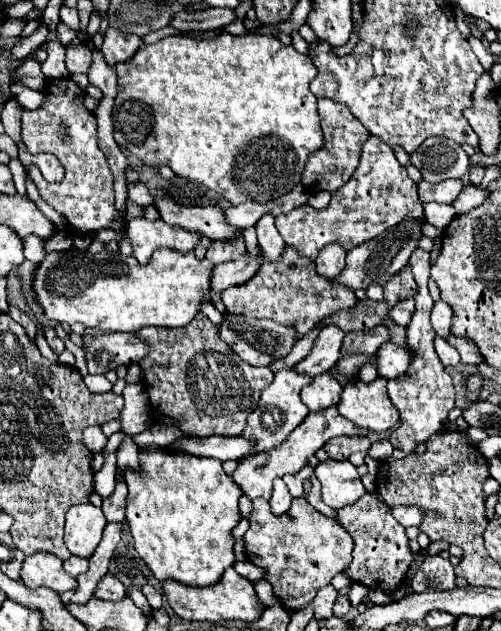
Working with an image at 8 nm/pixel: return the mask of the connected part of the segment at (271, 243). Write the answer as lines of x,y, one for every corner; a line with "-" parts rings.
263,214
261,220
255,224
255,228
257,228
259,246
265,254
265,260
275,262
283,254
283,248
285,248
285,242
275,228
275,216
273,214

